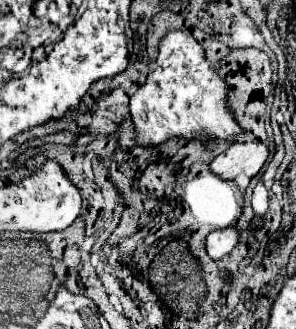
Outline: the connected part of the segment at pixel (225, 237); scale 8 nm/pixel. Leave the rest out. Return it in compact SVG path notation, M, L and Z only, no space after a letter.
M226 228L224 232L210 232L204 242L206 254L212 260L220 260L236 248L236 242L238 242L238 232L234 228Z

